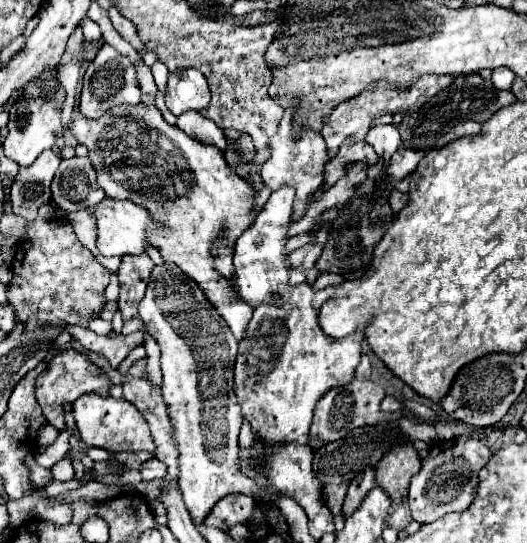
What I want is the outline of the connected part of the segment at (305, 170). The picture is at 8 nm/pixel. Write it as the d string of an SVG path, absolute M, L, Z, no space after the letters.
M285 108L285 114L279 122L279 130L277 134L269 140L269 160L261 166L261 178L265 182L265 186L269 190L281 188L281 186L293 186L297 190L295 196L295 216L291 216L293 220L297 220L299 216L305 214L307 208L307 198L323 184L323 172L325 172L325 164L327 164L327 148L325 148L325 140L319 132L309 130L309 128L301 128L297 130L295 122L293 122L293 114L295 108Z

